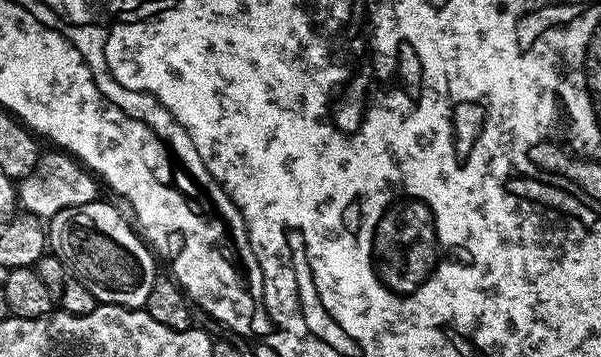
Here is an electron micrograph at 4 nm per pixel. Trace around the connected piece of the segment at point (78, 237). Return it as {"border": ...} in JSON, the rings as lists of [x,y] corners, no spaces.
{"border":[[[98,198],[92,200],[90,204],[71,206],[67,210],[59,210],[59,214],[51,217],[47,224],[48,251],[57,256],[59,262],[63,262],[63,266],[70,268],[76,276],[89,285],[91,294],[98,304],[144,309],[152,284],[159,275],[158,261],[149,245],[139,235],[138,229],[123,222],[122,216],[118,215],[112,202],[104,204],[103,200]]]}

